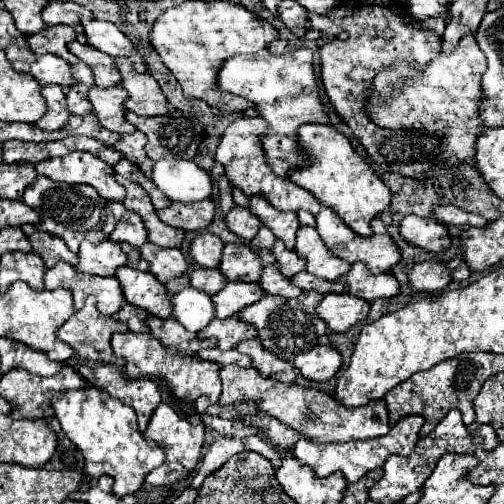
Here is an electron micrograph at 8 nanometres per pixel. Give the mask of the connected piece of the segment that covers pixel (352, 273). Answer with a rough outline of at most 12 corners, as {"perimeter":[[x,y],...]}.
{"perimeter":[[354,263],[338,279],[350,295],[368,303],[390,299],[398,281],[390,273],[370,275],[362,263]]}

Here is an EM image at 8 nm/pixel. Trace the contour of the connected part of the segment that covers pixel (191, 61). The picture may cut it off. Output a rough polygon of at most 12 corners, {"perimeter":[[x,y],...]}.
{"perimeter":[[184,1],[150,45],[184,95],[220,111],[252,103],[216,87],[222,59],[278,33],[242,5]]}

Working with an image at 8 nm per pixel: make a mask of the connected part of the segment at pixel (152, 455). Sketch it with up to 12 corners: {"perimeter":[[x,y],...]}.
{"perimeter":[[96,387],[52,407],[86,475],[136,493],[164,453],[132,407]]}

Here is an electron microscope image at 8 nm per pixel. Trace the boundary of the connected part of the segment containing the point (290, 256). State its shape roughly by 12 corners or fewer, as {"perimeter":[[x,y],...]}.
{"perimeter":[[274,243],[276,257],[282,275],[294,277],[306,269],[304,259],[296,251],[288,251],[284,243]]}

